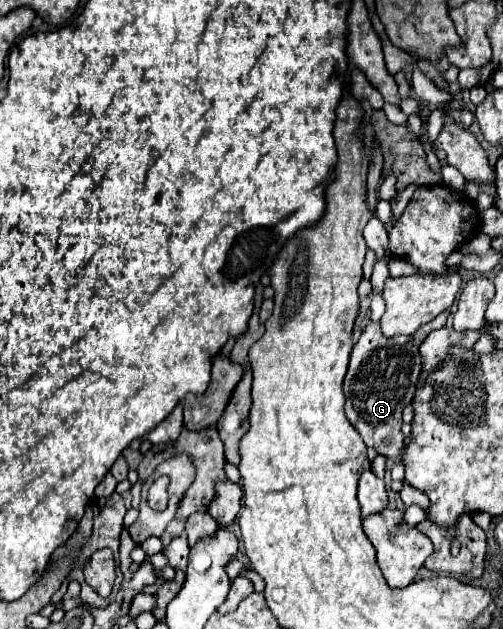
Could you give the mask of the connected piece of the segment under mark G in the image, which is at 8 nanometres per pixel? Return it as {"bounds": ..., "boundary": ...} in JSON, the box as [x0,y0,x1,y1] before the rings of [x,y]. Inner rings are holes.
{"bounds":[344,309,452,459],"boundary":[[[446,309],[428,325],[422,325],[422,329],[418,329],[412,337],[386,339],[380,331],[380,325],[370,323],[362,331],[358,343],[354,345],[348,373],[344,379],[346,417],[360,433],[366,447],[374,447],[380,455],[388,459],[394,459],[400,455],[400,451],[404,451],[404,435],[400,431],[402,409],[412,403],[416,387],[418,387],[418,377],[420,377],[418,347],[430,331],[446,325],[446,319],[450,313],[452,311]]]}

